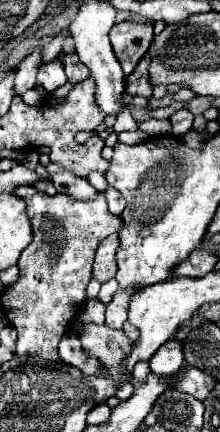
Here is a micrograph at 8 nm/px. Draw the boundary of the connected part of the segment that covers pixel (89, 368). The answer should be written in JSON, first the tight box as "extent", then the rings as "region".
{"extent":[58,333,103,376],"region":[[[67,333],[62,337],[59,346],[58,354],[60,358],[76,368],[87,376],[98,376],[101,374],[103,367],[102,363],[90,357],[82,348],[81,342],[74,333]]]}

